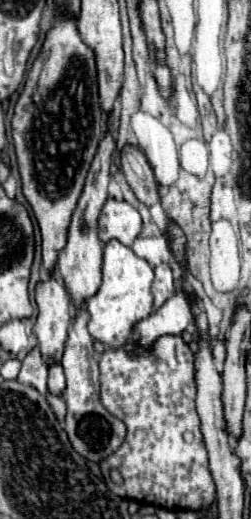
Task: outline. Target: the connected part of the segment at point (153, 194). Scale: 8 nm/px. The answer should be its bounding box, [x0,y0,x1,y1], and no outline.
[121,145,159,207]

